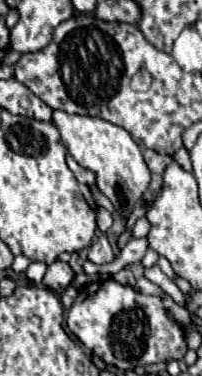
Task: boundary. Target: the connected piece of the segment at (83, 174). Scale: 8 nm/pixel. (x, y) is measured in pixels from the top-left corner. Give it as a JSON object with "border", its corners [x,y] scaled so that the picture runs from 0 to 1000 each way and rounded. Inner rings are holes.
{"border":[[[332,410],[332,441],[342,441],[342,452],[371,463],[371,473],[411,489],[470,489],[470,468],[460,468],[460,457],[441,457],[441,452],[421,452],[421,447],[401,447],[342,410]]]}

